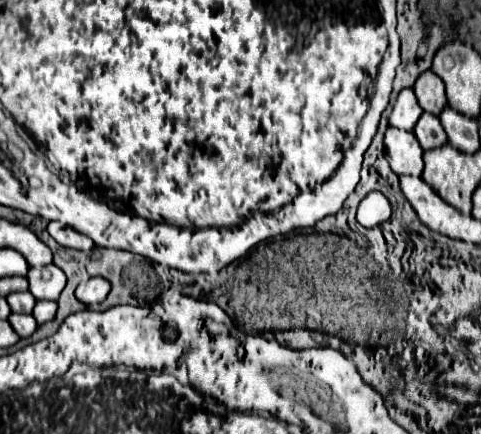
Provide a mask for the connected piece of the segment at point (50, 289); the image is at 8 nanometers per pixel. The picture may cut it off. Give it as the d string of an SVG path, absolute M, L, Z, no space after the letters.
M46 265L42 269L30 269L28 271L30 281L30 293L36 299L52 299L56 301L66 285L66 275L56 265Z

